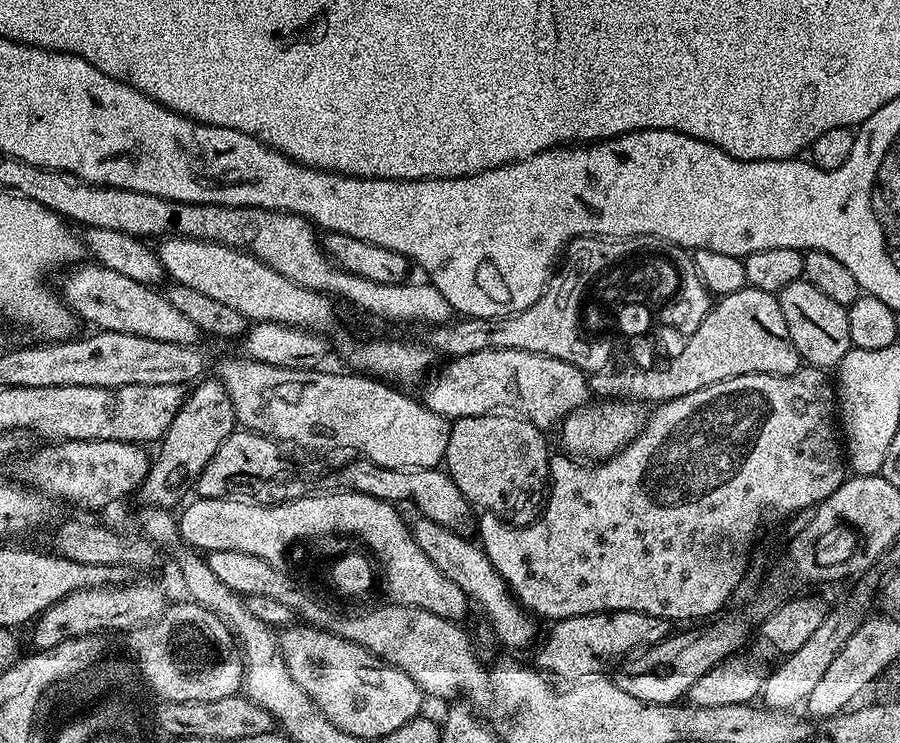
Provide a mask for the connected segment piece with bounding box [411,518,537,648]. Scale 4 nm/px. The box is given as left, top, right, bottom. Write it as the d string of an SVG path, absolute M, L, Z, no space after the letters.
M423 518L411 525L412 537L422 546L422 554L450 578L450 582L458 582L462 590L467 592L473 601L480 603L484 610L487 623L491 624L492 632L497 641L501 640L508 648L524 648L536 636L536 624L531 612L520 606L520 601L508 589L508 584L494 570L490 558L484 553L479 543L468 541L467 535L454 532L451 528L438 526L438 522L430 522Z

